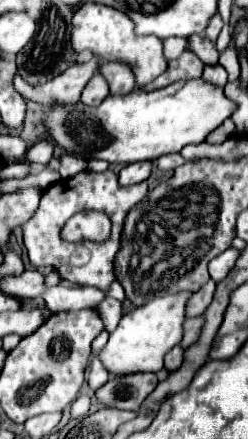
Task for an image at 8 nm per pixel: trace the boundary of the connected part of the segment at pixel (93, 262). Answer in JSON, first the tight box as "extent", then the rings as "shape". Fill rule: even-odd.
{"extent":[21,169,147,291],"shape":[[[107,169],[105,173],[81,171],[79,175],[75,175],[71,179],[61,179],[57,183],[53,183],[51,187],[47,187],[43,191],[41,203],[39,203],[35,215],[29,221],[25,221],[25,225],[21,225],[23,241],[27,247],[31,265],[55,269],[55,271],[59,271],[61,279],[67,279],[75,285],[91,285],[91,287],[99,287],[99,289],[107,291],[111,281],[115,279],[113,257],[117,255],[117,249],[119,249],[125,213],[129,213],[129,209],[133,205],[137,205],[137,201],[141,201],[145,195],[147,195],[145,181],[123,187],[117,181],[117,173],[113,173],[111,169]],[[87,209],[103,211],[111,219],[113,227],[111,227],[109,239],[101,241],[101,243],[97,243],[97,241],[75,241],[75,243],[65,241],[61,237],[61,229],[65,227],[67,219],[71,219],[71,215],[75,215],[79,211],[87,211]]]}

